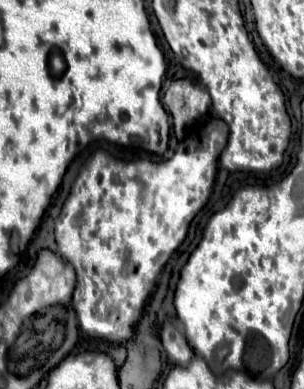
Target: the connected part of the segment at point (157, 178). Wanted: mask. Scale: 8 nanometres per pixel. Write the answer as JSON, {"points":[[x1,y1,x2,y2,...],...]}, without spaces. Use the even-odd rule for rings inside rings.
{"points":[[222,122,222,132,212,132,212,130,206,130,206,140,202,140,200,148,198,150,176,150,172,160,168,162,162,162,162,164,156,164,156,162,150,162,146,158,140,158,140,160,132,160,132,162,120,162,120,160,114,160,110,154,106,152,98,152,94,154,86,164,84,168,78,172,78,176,74,178,74,184,72,184,72,190,70,190,70,196,68,200,64,202,64,208,56,220,56,244,58,244,58,254,70,262,76,270,76,290,74,290,74,298,72,298,72,306,76,310,76,318,78,318,78,326,84,334,92,336,92,338,100,338,108,344,124,344,128,340,132,340,134,332,136,332,136,326,144,314,144,306,146,306,146,300,150,296,150,292,154,290,156,282,158,282,158,276,162,272,162,268,166,266,168,258,172,256,172,252,176,252,176,248,184,242,186,234,188,234,188,226,192,222,192,218,204,208,204,204,208,202,210,194,212,194,212,186,214,186,214,178,216,178,216,170,218,170,218,158,220,158,220,152,224,150,224,144,228,142,228,126]]}

